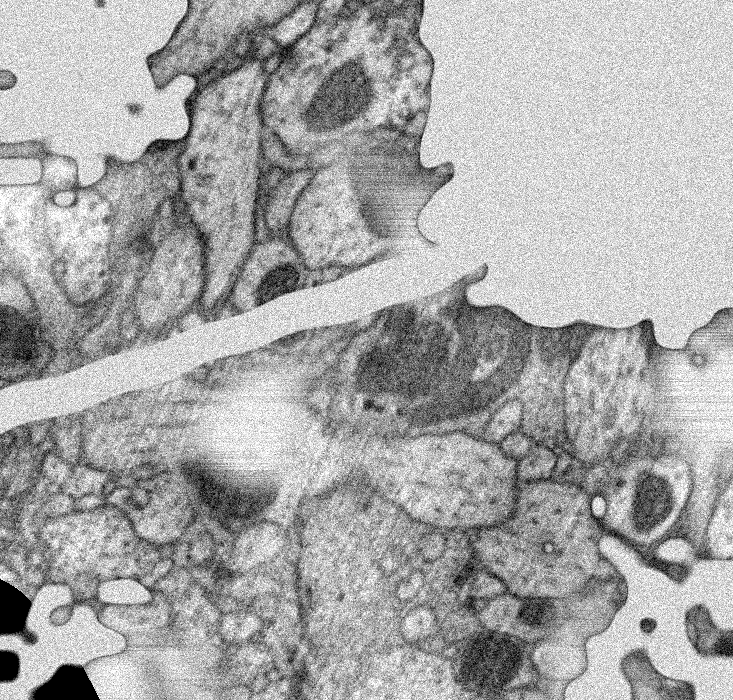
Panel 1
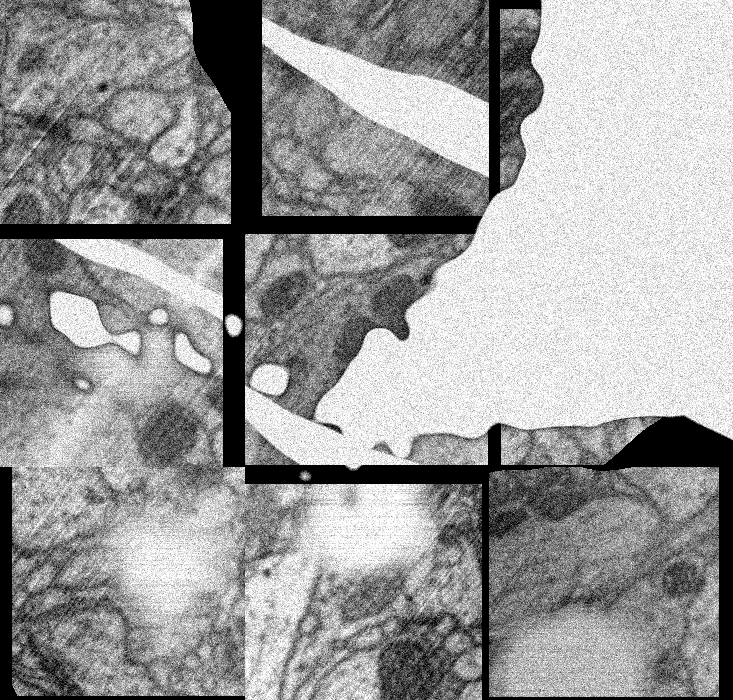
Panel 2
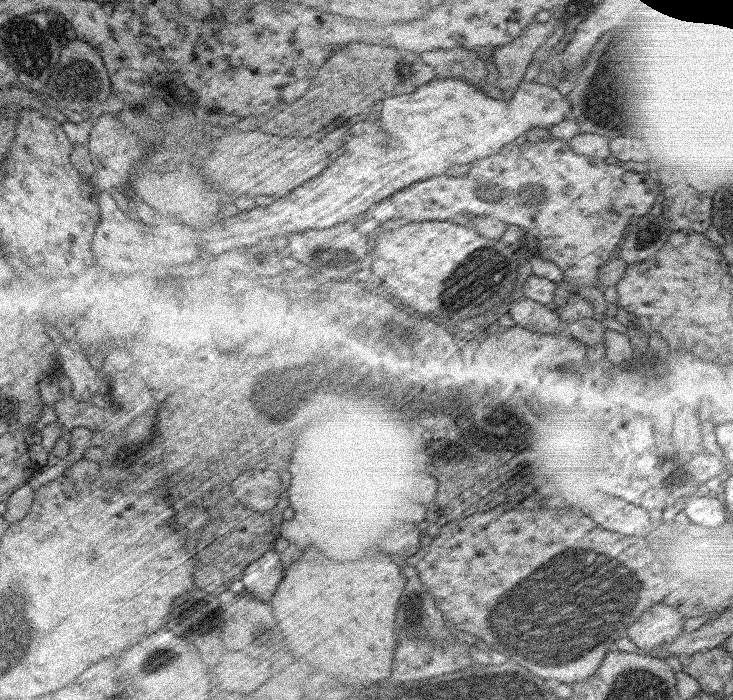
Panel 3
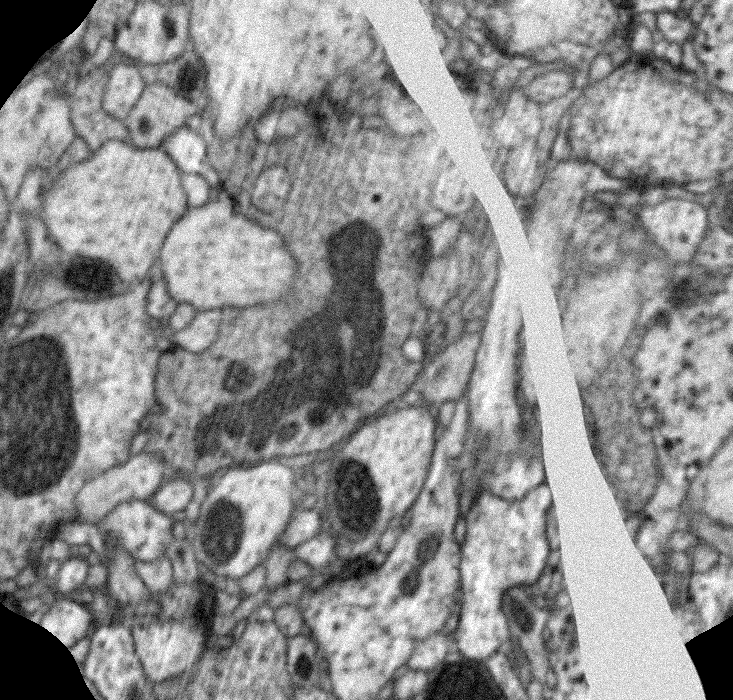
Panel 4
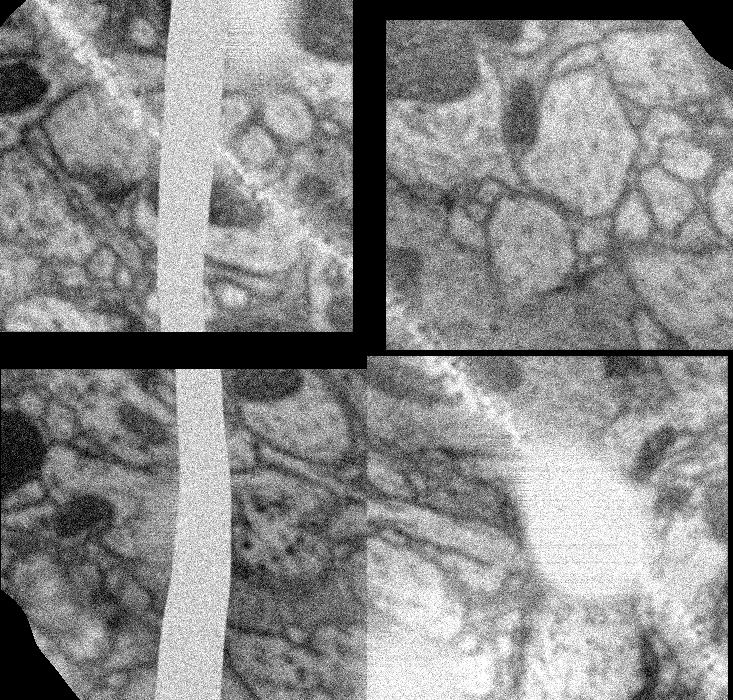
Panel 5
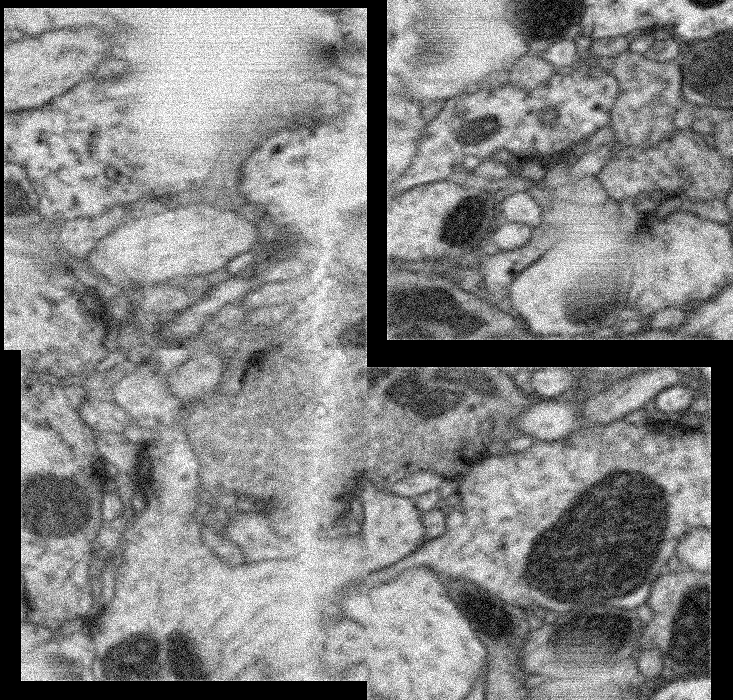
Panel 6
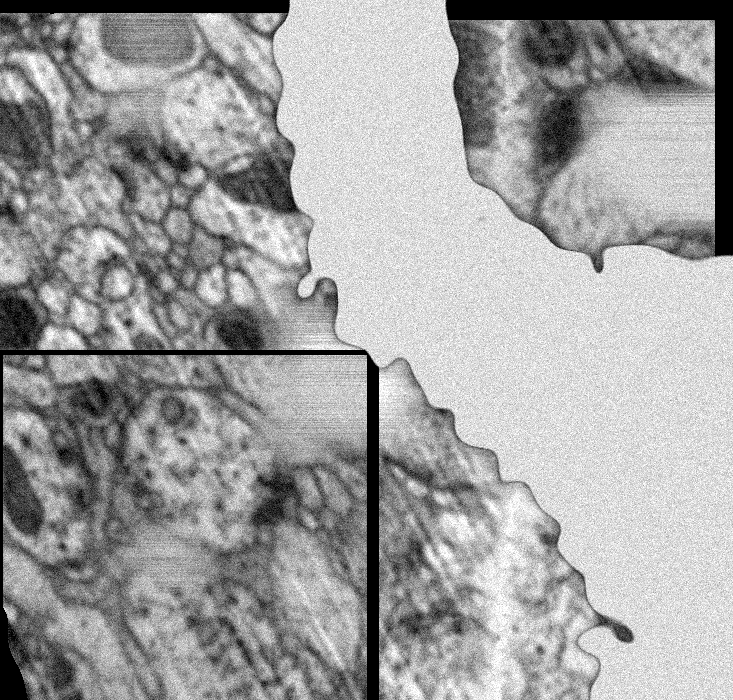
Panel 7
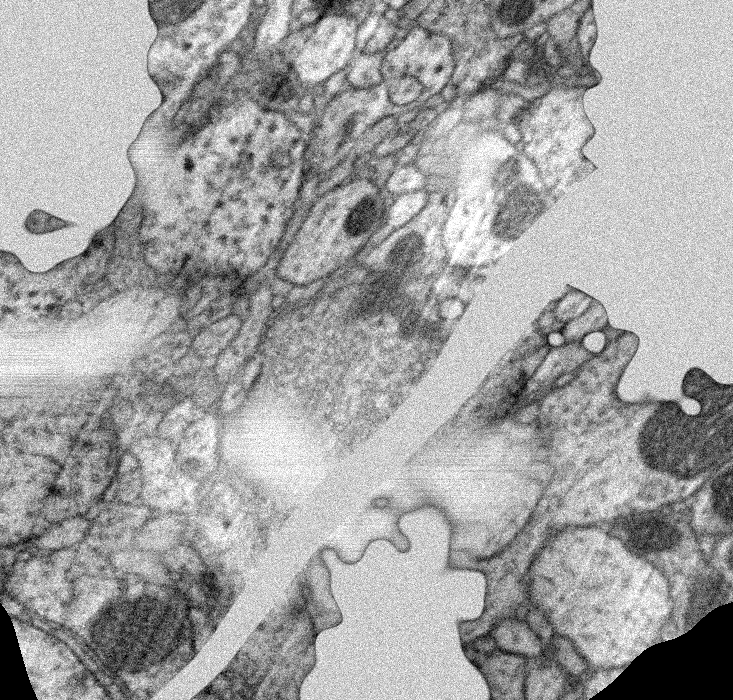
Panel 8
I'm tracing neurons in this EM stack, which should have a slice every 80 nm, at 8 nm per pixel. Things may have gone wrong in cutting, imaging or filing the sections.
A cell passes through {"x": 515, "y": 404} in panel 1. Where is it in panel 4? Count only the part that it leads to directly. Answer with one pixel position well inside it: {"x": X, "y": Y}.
{"x": 197, "y": 336}

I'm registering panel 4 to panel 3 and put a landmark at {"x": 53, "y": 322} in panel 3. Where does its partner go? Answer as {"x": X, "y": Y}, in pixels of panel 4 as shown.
{"x": 545, "y": 61}

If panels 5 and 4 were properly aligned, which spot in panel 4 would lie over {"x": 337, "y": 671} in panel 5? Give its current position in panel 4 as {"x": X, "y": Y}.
{"x": 680, "y": 371}

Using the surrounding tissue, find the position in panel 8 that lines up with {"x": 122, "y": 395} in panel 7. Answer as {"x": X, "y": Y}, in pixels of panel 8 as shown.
{"x": 283, "y": 104}

